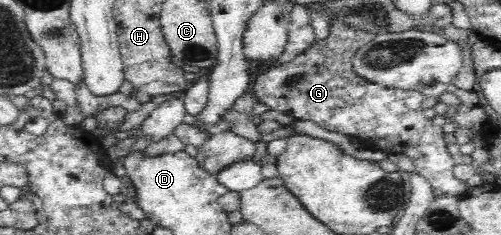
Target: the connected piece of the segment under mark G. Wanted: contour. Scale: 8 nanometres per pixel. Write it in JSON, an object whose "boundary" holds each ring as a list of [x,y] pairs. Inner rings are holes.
{"boundary":[[[333,23],[328,39],[317,39],[303,54],[290,62],[271,66],[262,72],[253,82],[251,93],[258,98],[258,102],[266,104],[269,110],[291,114],[294,120],[313,120],[323,128],[359,139],[364,147],[383,150],[387,154],[405,154],[414,163],[415,172],[426,178],[435,190],[445,195],[461,196],[467,187],[465,182],[458,181],[453,175],[453,167],[456,164],[443,141],[442,127],[431,123],[423,113],[421,103],[424,96],[417,91],[384,88],[353,73],[351,58],[361,46],[371,42],[373,37],[373,34],[354,31],[343,23]]]}

